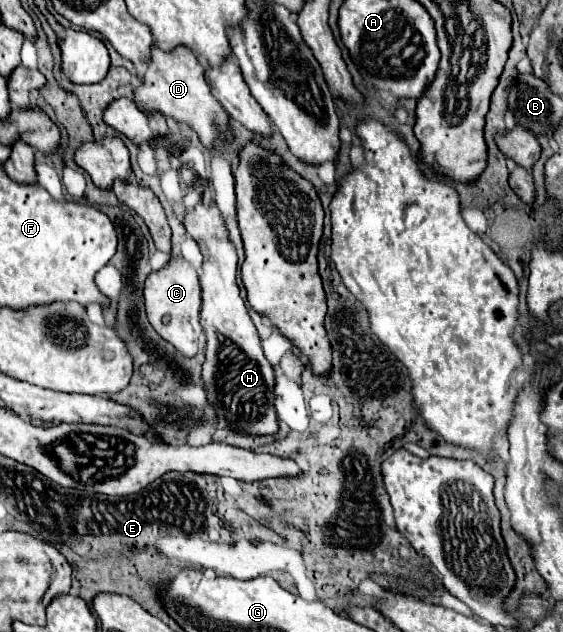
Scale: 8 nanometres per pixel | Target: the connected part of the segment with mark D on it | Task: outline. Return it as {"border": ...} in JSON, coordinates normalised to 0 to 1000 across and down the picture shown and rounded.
{"border":[[[272,73],[268,101],[261,104],[254,120],[254,136],[240,142],[240,165],[247,165],[254,177],[286,177],[311,187],[314,193],[332,196],[339,206],[350,209],[357,228],[371,237],[417,222],[417,212],[407,199],[407,180],[375,149],[375,139],[364,127],[364,108],[336,76],[311,76],[311,82],[282,82],[282,76]]]}

